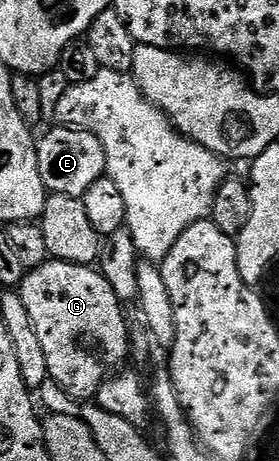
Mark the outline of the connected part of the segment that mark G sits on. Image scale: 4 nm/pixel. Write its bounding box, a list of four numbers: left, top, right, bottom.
[20,259,131,403]

